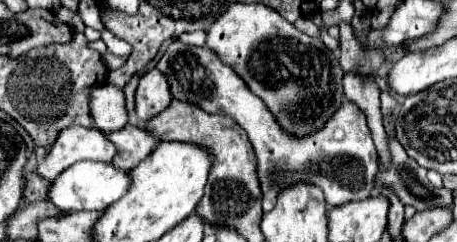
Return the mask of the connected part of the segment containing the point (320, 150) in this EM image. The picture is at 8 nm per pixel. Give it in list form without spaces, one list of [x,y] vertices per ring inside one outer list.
[[[173,41],[157,69],[167,75],[171,95],[179,101],[195,103],[207,113],[229,115],[249,137],[257,157],[257,177],[263,193],[263,211],[271,211],[277,203],[277,195],[295,183],[311,183],[325,193],[327,205],[343,205],[347,201],[361,201],[373,197],[377,175],[377,149],[371,139],[365,115],[351,101],[345,101],[339,111],[325,123],[321,131],[305,137],[295,137],[281,129],[267,105],[249,91],[247,83],[213,51],[207,47],[193,47],[181,41]]]

